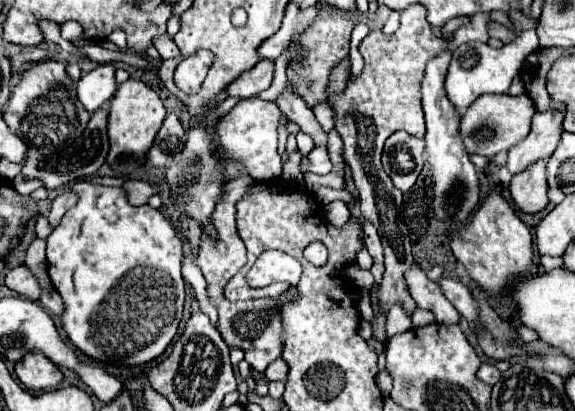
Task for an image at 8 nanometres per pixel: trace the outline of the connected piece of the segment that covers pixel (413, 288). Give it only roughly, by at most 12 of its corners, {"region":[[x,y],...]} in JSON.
{"region":[[418,264],[404,272],[416,306],[438,324],[456,324],[458,310]]}

